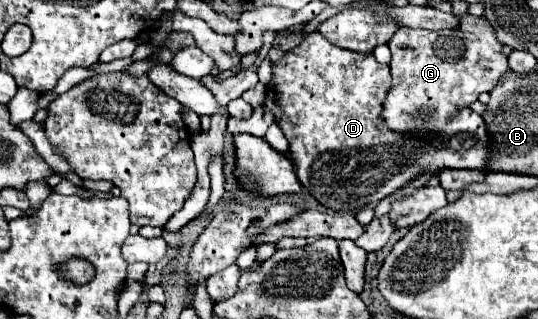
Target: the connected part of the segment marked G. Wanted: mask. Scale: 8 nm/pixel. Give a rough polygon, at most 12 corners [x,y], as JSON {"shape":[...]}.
{"shape":[[483,16],[397,30],[381,124],[441,130],[507,70]]}

